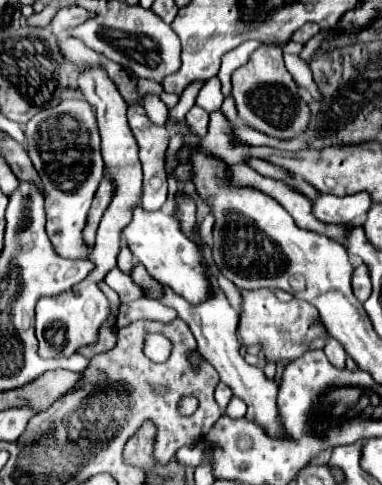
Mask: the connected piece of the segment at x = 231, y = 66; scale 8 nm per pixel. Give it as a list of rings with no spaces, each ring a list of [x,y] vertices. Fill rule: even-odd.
[[[248,40],[234,47],[230,53],[226,53],[226,57],[222,57],[222,67],[218,71],[218,79],[222,83],[222,93],[230,93],[230,77],[234,73],[236,67],[240,67],[247,63],[251,54],[262,45],[262,41]]]

